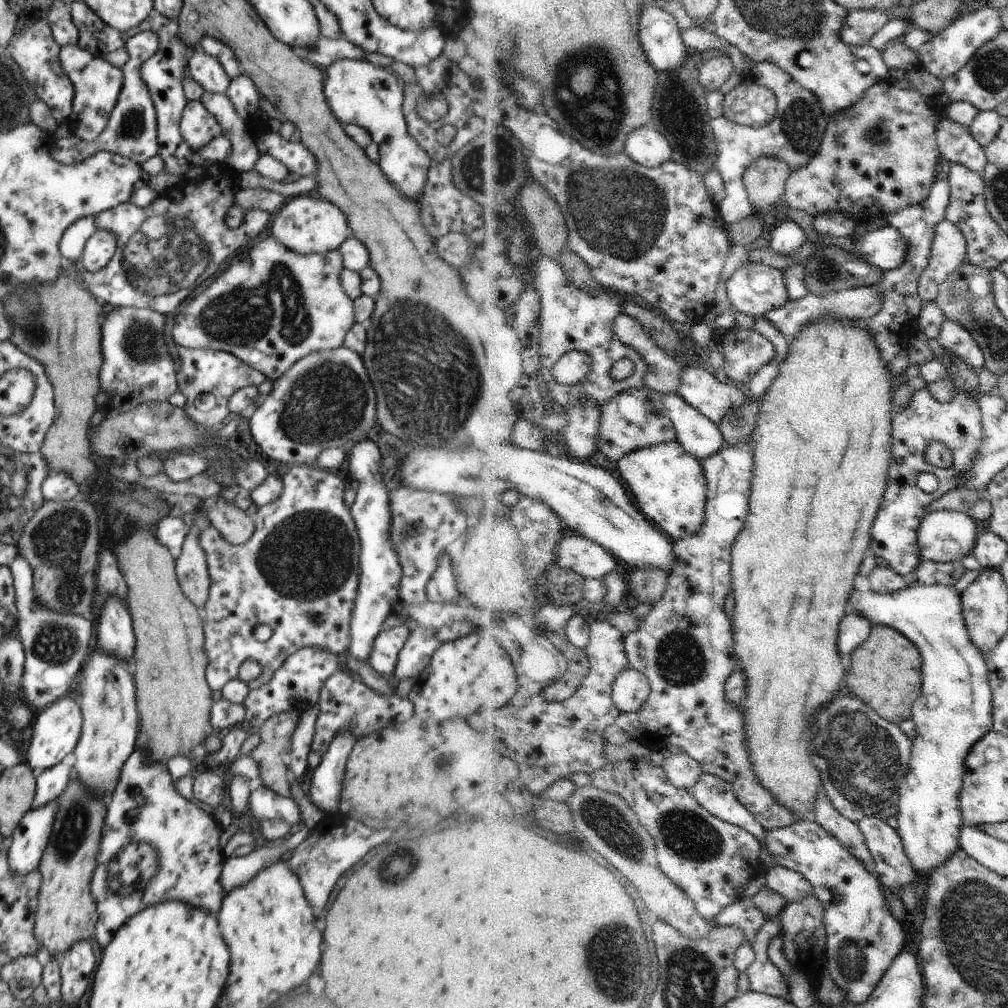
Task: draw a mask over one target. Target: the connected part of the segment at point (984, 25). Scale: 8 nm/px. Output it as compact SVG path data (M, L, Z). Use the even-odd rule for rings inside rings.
M989 4L972 14L964 14L962 18L954 19L953 23L950 23L918 50L918 56L922 60L920 69L927 70L934 78L945 81L950 76L954 76L958 70L962 70L970 58L978 54L980 46L996 38L1003 29L1002 22L1000 22L1000 11Z

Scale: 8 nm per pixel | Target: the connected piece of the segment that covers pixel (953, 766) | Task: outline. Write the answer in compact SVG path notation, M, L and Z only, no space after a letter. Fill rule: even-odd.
M867 585L866 590L860 586L852 594L852 612L862 612L872 618L876 625L892 626L901 630L924 655L923 693L914 706L914 720L918 722L915 749L912 755L912 772L904 778L899 802L899 833L907 846L908 854L916 867L919 879L927 879L940 866L946 866L960 850L958 843L962 812L959 794L966 776L968 753L976 741L982 740L993 730L992 726L992 691L986 656L972 642L963 615L962 594L953 586L924 585L912 586L894 594L880 594Z

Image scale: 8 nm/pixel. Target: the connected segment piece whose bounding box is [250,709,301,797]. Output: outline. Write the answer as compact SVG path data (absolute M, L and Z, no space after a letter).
M294 709L269 718L260 727L260 743L250 752L257 763L255 777L260 780L260 784L285 797L290 797L292 793L289 766L284 763L282 756L291 751L300 713Z

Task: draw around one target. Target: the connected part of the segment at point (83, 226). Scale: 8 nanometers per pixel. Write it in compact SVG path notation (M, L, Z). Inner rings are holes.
M95 216L81 218L64 231L59 242L59 250L67 262L79 262L86 241L96 232L94 218Z

